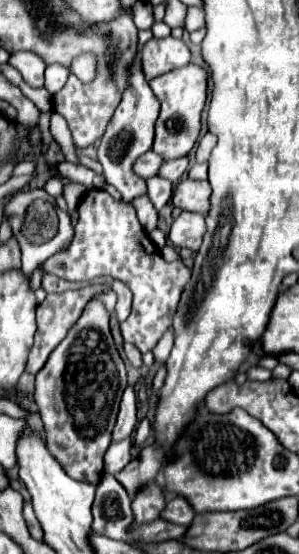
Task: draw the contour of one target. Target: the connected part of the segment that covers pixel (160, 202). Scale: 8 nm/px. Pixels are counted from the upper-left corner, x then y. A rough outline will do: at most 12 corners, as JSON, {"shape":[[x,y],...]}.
{"shape":[[155,176],[147,180],[147,196],[155,210],[169,202],[173,184]]}

